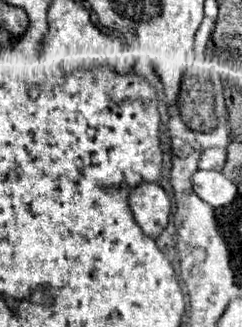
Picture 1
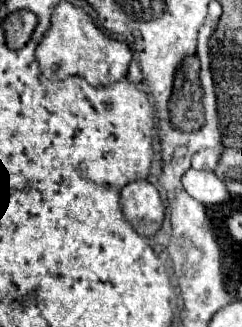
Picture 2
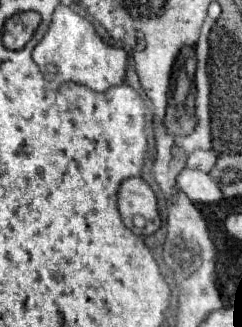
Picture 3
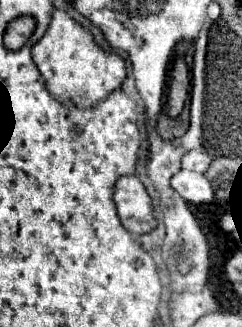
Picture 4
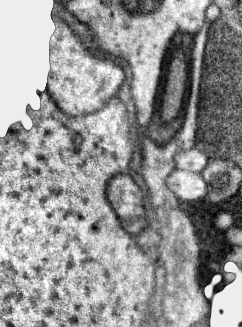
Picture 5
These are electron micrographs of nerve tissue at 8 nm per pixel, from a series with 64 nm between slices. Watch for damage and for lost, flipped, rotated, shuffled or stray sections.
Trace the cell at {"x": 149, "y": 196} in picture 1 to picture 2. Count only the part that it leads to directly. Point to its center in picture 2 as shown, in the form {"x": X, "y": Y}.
{"x": 141, "y": 204}

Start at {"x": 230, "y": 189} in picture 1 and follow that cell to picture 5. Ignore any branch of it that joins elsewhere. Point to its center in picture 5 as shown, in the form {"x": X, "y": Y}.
{"x": 189, "y": 187}

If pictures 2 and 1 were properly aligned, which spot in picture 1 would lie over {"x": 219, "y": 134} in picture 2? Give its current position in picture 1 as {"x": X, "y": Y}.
{"x": 223, "y": 134}

